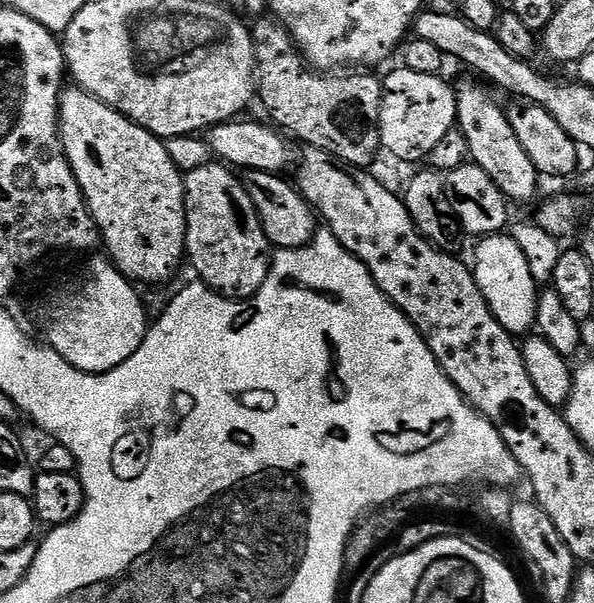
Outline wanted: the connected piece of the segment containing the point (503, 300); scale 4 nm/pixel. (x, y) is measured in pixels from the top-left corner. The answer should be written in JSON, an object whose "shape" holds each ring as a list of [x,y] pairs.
{"shape":[[[508,233],[490,234],[482,237],[473,254],[471,269],[475,284],[479,284],[479,292],[483,292],[483,300],[487,300],[487,308],[503,324],[503,328],[514,336],[525,336],[537,324],[537,296],[539,285],[531,276],[530,265],[523,251]]]}

